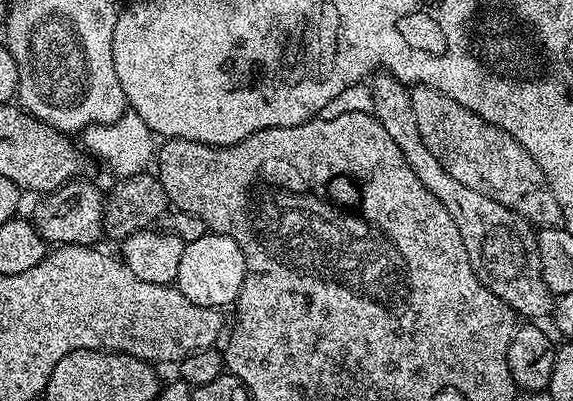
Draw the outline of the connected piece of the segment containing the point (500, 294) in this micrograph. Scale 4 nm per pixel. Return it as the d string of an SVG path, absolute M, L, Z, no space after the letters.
M380 71L370 77L369 87L373 94L371 112L379 119L381 126L385 126L389 138L397 142L397 150L405 154L405 160L409 162L417 178L421 178L425 190L429 190L429 194L433 194L433 198L437 198L437 202L441 202L441 206L449 210L449 218L457 222L457 230L461 230L461 242L465 242L465 254L469 254L469 262L480 282L520 317L530 318L535 322L542 321L542 316L550 317L553 312L553 293L545 286L543 273L539 271L536 229L521 214L501 206L501 202L493 202L493 198L485 198L485 194L477 194L477 190L461 186L461 182L457 182L457 178L453 178L453 174L449 174L445 166L441 166L441 162L437 162L437 158L429 154L429 146L425 146L425 138L421 138L421 130L417 130L417 117L413 115L413 102L408 85L402 84L390 72Z

